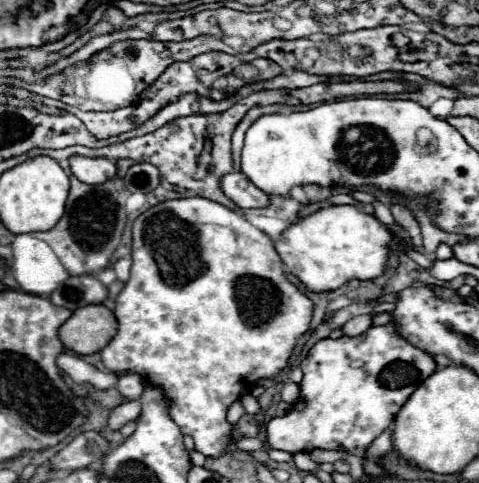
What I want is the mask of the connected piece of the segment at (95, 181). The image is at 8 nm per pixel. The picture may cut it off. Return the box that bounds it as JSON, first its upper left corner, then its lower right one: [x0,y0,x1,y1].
[68,157,116,185]

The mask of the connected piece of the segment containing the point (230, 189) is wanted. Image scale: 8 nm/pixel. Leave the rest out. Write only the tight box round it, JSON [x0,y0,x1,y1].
[220,171,270,209]

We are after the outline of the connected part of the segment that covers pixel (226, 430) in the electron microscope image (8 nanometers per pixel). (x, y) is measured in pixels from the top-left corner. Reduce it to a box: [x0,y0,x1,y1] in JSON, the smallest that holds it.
[100,197,314,459]

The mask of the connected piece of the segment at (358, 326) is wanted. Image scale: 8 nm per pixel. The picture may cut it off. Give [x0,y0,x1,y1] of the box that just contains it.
[342,315,372,337]

